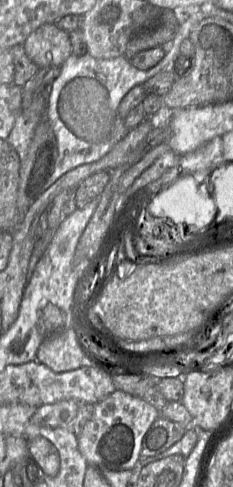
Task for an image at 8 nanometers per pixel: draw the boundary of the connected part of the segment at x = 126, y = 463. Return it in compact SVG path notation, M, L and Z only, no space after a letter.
M115 390L112 394L94 405L91 419L77 436L79 451L88 465L92 465L98 469L108 469L112 471L132 469L136 467L141 457L140 451L144 435L159 416L160 412L144 399L132 396L120 390Z

